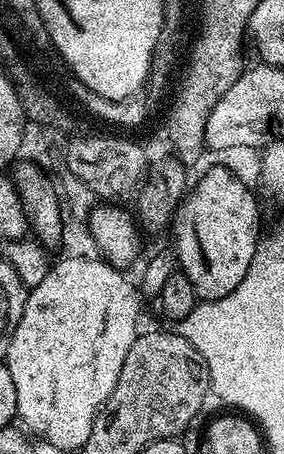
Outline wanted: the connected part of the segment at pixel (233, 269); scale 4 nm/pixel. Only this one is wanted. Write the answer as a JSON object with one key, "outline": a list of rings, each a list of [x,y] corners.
{"outline":[[[216,165],[208,169],[187,190],[186,196],[176,208],[170,234],[176,242],[176,259],[179,272],[194,283],[194,291],[200,301],[217,301],[246,275],[250,259],[254,259],[262,240],[260,233],[260,205],[256,197],[228,169]]]}

